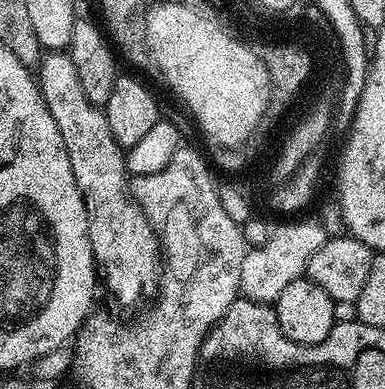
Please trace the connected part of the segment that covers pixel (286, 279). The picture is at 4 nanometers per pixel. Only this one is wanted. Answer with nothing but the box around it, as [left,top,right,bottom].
[240,223,328,304]

